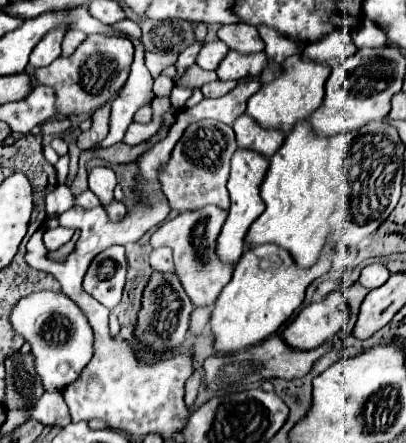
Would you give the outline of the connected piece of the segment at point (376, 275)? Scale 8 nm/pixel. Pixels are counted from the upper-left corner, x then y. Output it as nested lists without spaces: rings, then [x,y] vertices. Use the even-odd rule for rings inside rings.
[[[372,263],[372,265],[366,265],[366,267],[362,269],[358,281],[360,281],[364,287],[368,287],[368,289],[376,289],[376,287],[384,285],[384,283],[388,281],[388,277],[390,277],[390,271],[388,271],[386,265],[382,265],[382,263]]]

